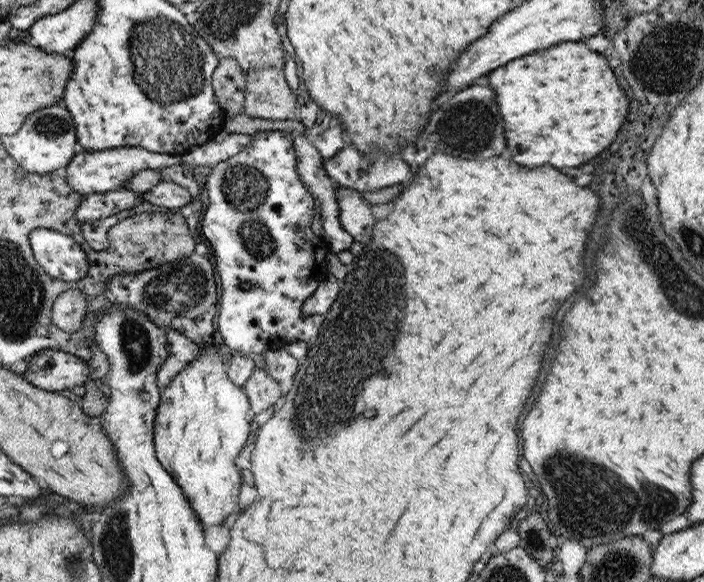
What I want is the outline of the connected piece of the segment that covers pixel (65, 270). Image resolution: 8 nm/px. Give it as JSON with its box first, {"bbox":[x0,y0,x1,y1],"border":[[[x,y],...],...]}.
{"bbox":[28,228,88,282],"border":[[[36,228],[28,240],[34,258],[52,278],[72,282],[86,276],[88,258],[74,239],[54,230]]]}

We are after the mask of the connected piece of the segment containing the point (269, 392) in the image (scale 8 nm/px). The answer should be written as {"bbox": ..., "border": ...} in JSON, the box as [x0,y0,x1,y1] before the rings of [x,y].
{"bbox":[243,365,280,415],"border":[[[261,365],[252,371],[243,388],[250,399],[250,408],[256,415],[268,410],[280,397],[279,382],[272,379]]]}

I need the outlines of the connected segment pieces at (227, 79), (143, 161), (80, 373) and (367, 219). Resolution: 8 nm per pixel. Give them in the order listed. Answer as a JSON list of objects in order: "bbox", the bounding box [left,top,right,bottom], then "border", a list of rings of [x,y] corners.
[{"bbox":[212,58,245,117],"border":[[[222,58],[212,74],[213,91],[226,117],[244,114],[245,73],[234,58]]]},{"bbox":[65,147,175,195],"border":[[[116,147],[100,151],[83,150],[65,166],[67,184],[80,195],[100,194],[123,189],[132,176],[148,169],[167,167],[175,160],[169,154],[150,152],[140,147]]]},{"bbox":[23,350,92,393],"border":[[[59,350],[36,353],[24,370],[23,377],[36,388],[53,393],[85,386],[92,379],[90,366],[84,360]]]},{"bbox":[335,188,375,258],"border":[[[341,188],[335,194],[340,206],[340,225],[355,240],[349,248],[355,258],[372,238],[375,224],[372,205],[360,196],[360,192],[350,188]]]}]

